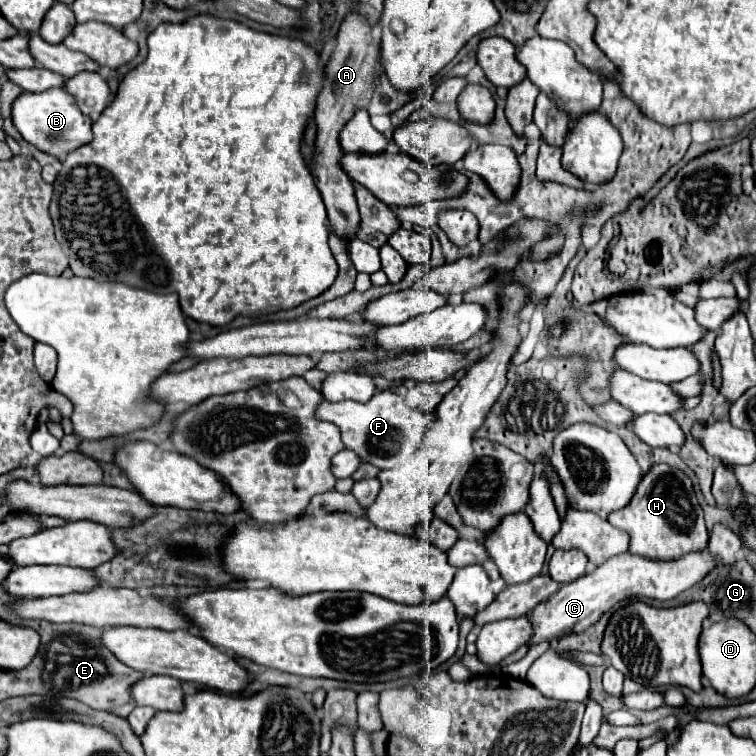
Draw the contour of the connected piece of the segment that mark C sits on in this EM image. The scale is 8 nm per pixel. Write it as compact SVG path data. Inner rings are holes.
M708 550L692 552L682 556L680 560L648 560L644 556L636 556L624 552L620 556L612 556L608 562L584 574L582 578L564 584L554 592L546 602L538 604L532 612L528 612L528 620L534 626L532 644L542 640L550 640L556 636L564 636L570 632L582 632L592 626L604 612L614 610L616 604L622 604L628 598L642 596L642 598L656 598L656 600L670 600L680 592L688 590L696 582L700 582L712 568L720 562Z

